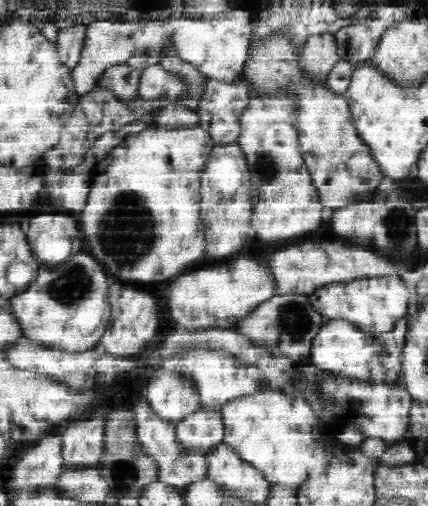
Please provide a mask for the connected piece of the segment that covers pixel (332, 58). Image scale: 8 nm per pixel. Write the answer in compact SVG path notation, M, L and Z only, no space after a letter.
M334 32L309 36L301 46L301 65L317 78L327 76L340 59L339 44Z

